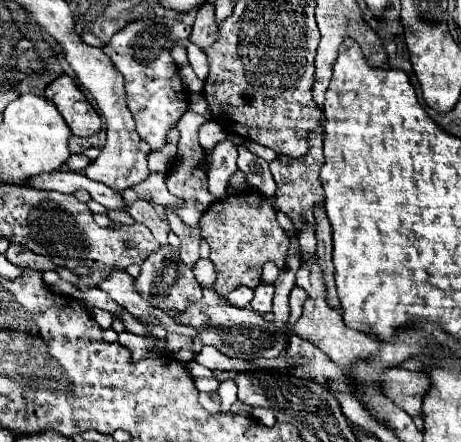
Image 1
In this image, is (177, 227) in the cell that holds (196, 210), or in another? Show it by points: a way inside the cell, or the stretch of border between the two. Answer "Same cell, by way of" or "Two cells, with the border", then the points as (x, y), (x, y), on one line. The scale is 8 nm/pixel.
Two cells, with the border (174, 207), (175, 213), (178, 215), (178, 218), (181, 218), (182, 222), (186, 223), (186, 226), (196, 227), (199, 224)

